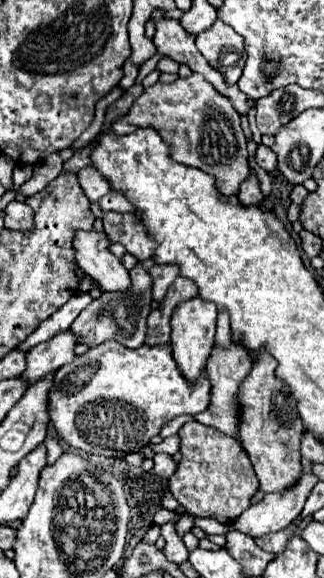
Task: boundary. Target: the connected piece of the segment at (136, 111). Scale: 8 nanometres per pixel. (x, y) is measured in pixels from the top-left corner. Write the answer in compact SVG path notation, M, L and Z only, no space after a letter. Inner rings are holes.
M197 73L169 85L155 83L153 87L147 87L133 103L129 113L111 125L117 137L129 135L141 127L157 127L157 133L161 133L165 143L171 147L171 157L181 165L201 169L215 177L217 189L223 195L237 195L241 181L245 181L245 177L251 173L239 113L233 109L227 97L219 95L213 85L209 85Z

